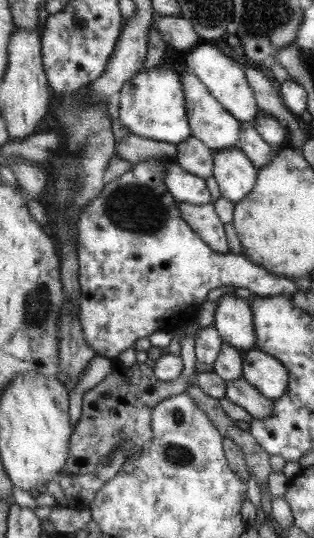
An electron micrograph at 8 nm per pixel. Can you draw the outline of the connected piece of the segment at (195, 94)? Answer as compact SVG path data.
M179 68L178 79L181 80L182 91L185 93L185 109L189 119L190 137L197 139L211 151L237 146L241 122L207 92L206 86L189 68Z

